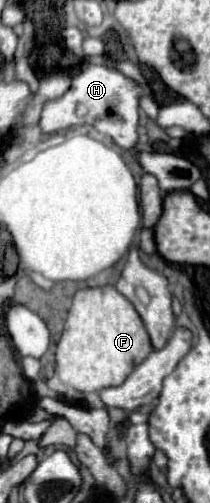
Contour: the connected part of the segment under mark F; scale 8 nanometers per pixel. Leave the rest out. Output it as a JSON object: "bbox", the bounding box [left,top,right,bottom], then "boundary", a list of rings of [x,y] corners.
{"bbox":[55,286,151,392],"boundary":[[[113,286],[79,288],[57,344],[55,372],[63,384],[79,392],[99,392],[125,382],[131,370],[141,364],[151,350],[143,322],[123,294]]]}

